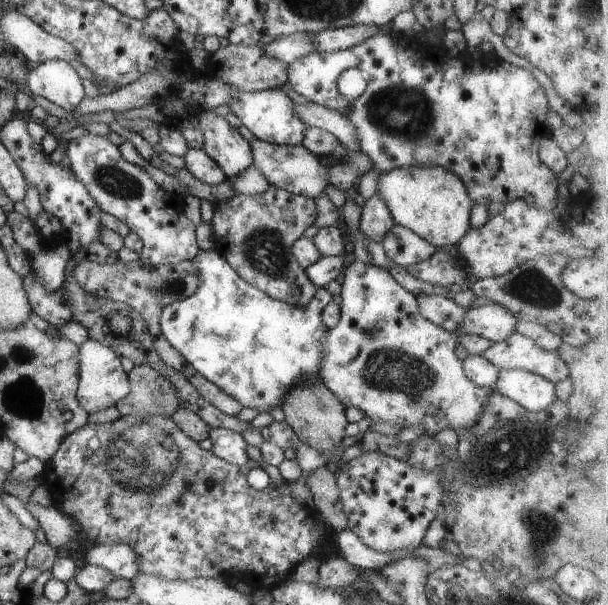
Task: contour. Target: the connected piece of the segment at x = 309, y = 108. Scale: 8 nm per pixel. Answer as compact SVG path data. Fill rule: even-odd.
M308 101L307 104L293 104L293 112L308 127L317 127L330 132L339 141L343 150L359 152L356 128L336 110Z

